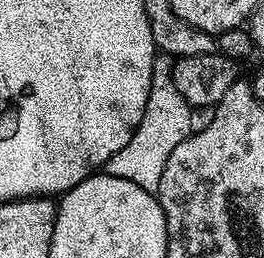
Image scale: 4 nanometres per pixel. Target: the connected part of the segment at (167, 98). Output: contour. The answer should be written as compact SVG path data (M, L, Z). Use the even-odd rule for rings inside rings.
M161 53L153 60L153 80L151 93L147 97L147 105L143 109L143 121L135 129L131 141L119 149L108 159L103 168L104 174L123 177L123 181L132 181L139 189L147 189L154 193L159 189L159 181L163 177L163 169L167 169L167 157L188 135L195 130L193 124L194 108L179 93L173 80L173 63L170 56Z

